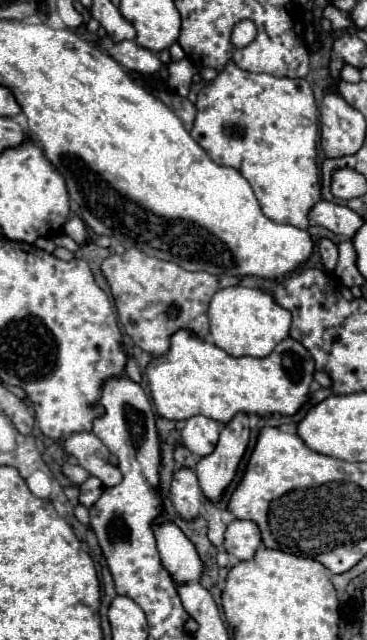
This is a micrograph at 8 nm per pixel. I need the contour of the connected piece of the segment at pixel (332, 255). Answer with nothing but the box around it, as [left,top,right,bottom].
[318,239,338,271]

